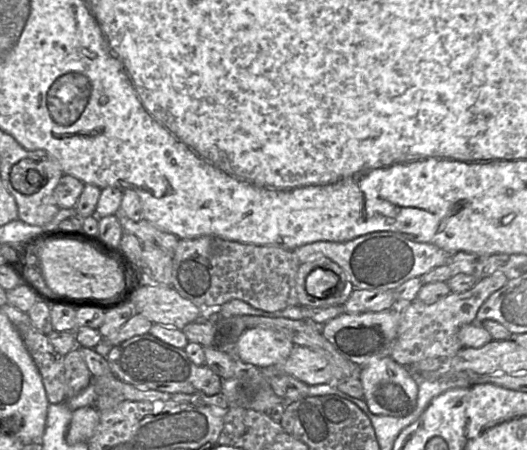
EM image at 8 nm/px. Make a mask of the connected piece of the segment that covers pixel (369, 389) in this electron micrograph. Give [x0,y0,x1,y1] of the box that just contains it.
[359,357,418,417]

